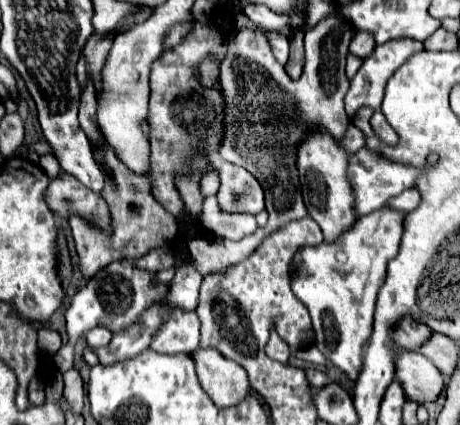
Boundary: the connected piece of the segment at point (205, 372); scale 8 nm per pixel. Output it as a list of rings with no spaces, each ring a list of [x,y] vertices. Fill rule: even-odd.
[[[197,348],[191,358],[195,362],[201,388],[217,406],[233,406],[249,394],[251,386],[247,372],[237,362],[223,358],[213,348]]]

